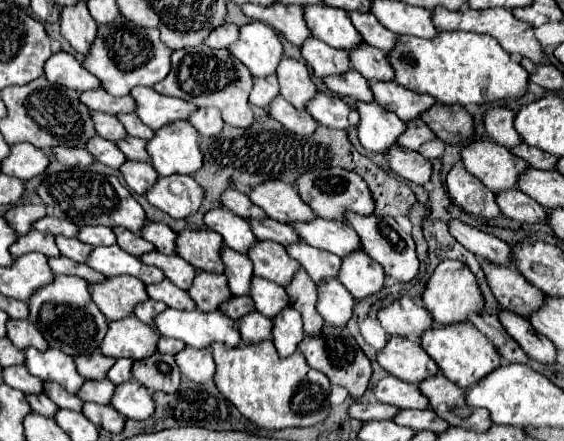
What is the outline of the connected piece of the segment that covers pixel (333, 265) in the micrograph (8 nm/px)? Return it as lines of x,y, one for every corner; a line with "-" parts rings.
306,242
286,246
286,250
294,260
298,260
302,264
302,268
310,274
310,278
316,284
320,284
322,280
328,280
328,278
338,278
342,258
338,258
326,250
318,250
314,246
308,246

